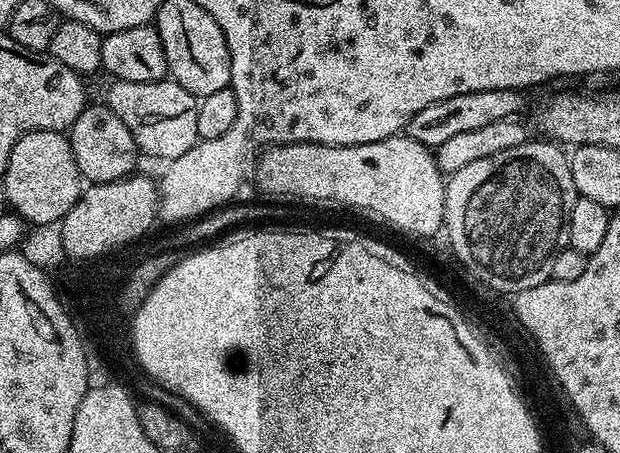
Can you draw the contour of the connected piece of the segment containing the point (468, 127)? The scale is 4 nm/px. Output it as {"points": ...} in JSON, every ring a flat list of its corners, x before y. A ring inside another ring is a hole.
{"points":[[499,89,498,91,470,91,466,95,453,95,451,99,442,99,422,107,418,115,410,119,406,135,426,148,435,150,453,135,462,135,462,131,474,131,477,127,486,127,498,123,498,119,516,117,524,109,525,94,519,89]]}

